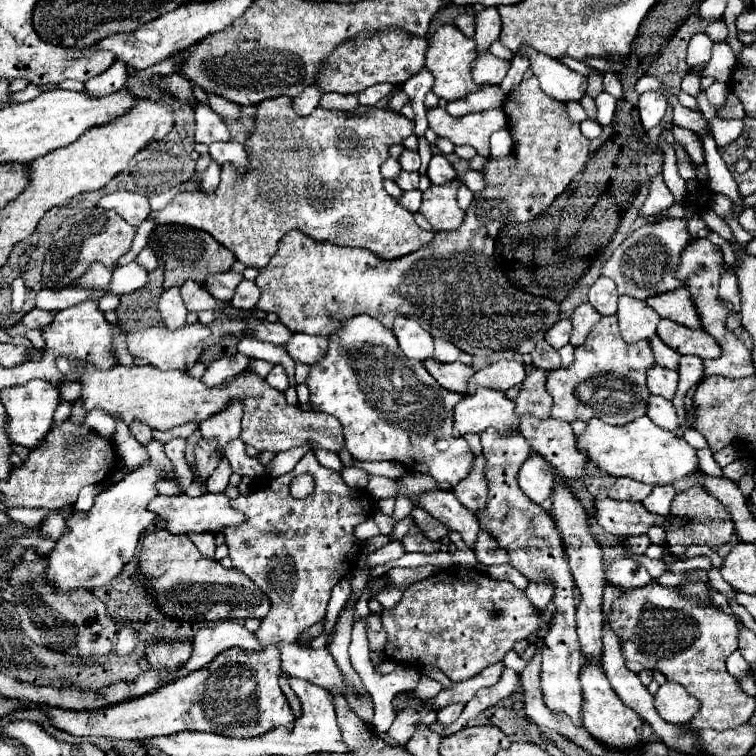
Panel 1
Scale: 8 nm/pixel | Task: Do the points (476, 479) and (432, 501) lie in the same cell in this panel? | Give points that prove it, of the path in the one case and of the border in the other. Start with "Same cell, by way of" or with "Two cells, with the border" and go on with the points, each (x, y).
Two cells, with the border (452, 490), (453, 494), (461, 501), (461, 504), (464, 504), (474, 513)

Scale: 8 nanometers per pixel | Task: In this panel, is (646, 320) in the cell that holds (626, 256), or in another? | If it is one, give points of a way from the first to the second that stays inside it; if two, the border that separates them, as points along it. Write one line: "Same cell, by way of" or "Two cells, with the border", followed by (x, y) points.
Two cells, with the border (620, 296), (627, 295), (631, 298), (634, 298), (635, 300), (647, 301)

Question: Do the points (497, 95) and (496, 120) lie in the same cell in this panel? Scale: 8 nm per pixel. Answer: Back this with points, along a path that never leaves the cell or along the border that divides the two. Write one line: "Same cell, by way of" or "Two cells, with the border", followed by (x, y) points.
Two cells, with the border (446, 108), (449, 114), (459, 117), (473, 112), (482, 112), (493, 108), (503, 107)

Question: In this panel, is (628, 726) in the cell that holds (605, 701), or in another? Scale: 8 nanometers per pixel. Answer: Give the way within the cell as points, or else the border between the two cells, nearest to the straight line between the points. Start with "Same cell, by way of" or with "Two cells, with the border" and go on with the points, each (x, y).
Same cell, by way of (614, 721)

